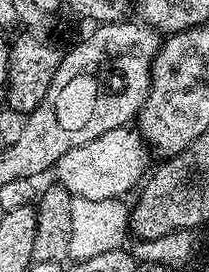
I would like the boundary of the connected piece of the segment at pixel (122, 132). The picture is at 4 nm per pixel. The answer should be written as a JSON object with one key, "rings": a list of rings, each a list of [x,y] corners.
{"rings":[[[132,127],[107,130],[107,134],[99,134],[99,138],[95,138],[83,146],[75,146],[75,150],[67,150],[67,154],[60,156],[55,165],[55,173],[57,172],[55,180],[73,196],[95,198],[96,200],[119,200],[128,197],[128,192],[132,193],[146,179],[151,168],[149,156],[151,157],[150,149],[141,139],[141,133]]]}

